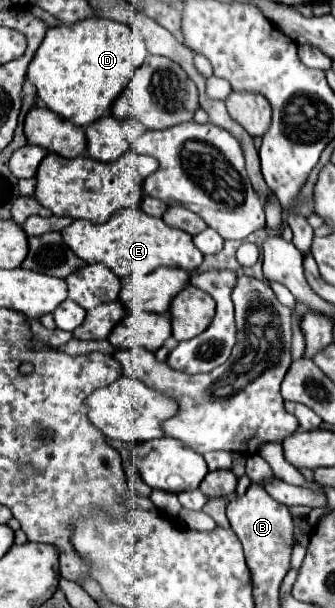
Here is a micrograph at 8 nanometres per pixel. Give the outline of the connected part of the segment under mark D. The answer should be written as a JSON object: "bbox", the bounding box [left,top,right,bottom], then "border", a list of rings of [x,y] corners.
{"bbox":[27,17,147,127],"border":[[[91,17],[81,23],[47,29],[43,43],[29,63],[27,79],[35,85],[37,97],[47,109],[77,127],[85,127],[109,111],[147,55],[141,35],[123,23]]]}

